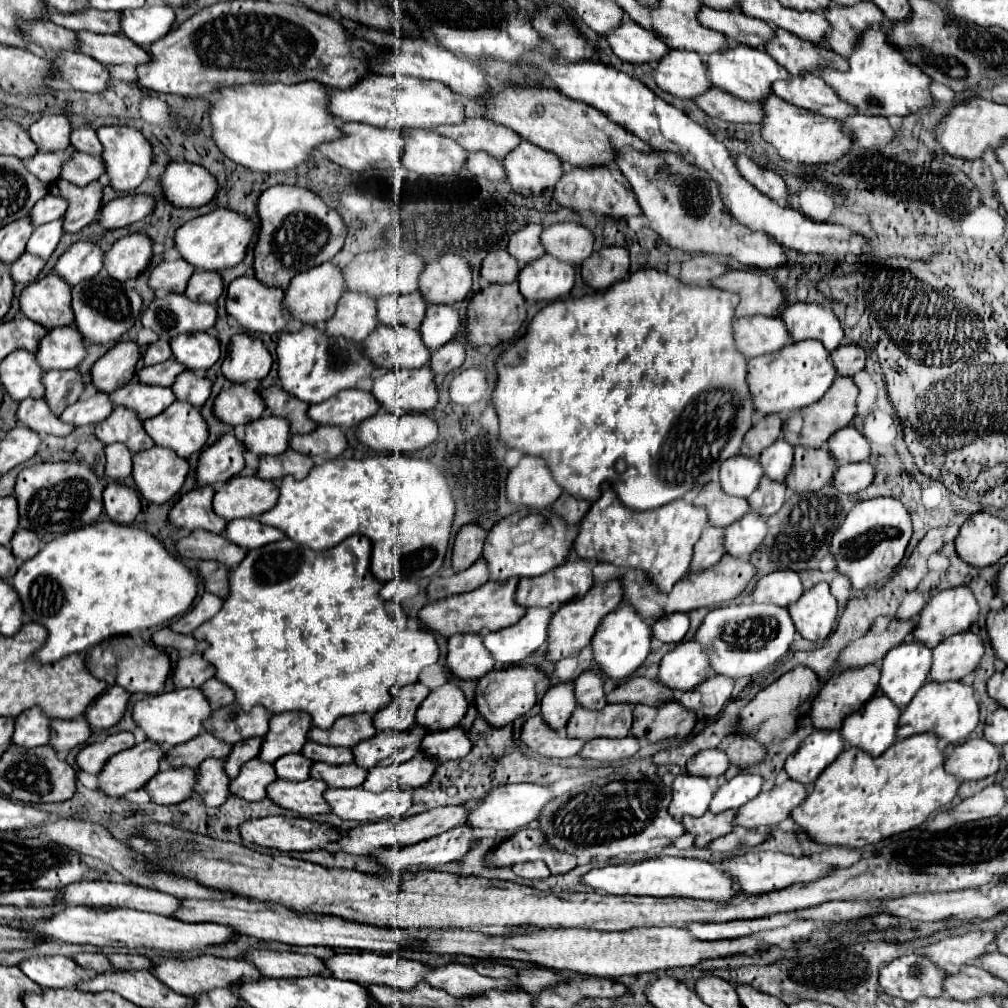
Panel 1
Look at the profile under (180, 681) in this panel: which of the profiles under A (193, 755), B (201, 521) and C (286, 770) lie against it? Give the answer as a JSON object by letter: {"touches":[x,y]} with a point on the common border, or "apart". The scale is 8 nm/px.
{"A":"apart","B":"apart","C":"apart"}

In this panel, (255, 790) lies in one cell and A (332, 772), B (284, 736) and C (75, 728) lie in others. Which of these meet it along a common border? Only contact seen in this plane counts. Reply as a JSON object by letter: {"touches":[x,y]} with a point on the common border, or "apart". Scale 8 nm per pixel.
{"A":"apart","B":{"touches":[264,761]},"C":"apart"}

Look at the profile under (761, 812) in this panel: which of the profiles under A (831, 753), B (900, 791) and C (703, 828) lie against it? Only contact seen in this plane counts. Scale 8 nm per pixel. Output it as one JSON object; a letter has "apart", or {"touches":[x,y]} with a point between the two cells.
{"A":{"touches":[800,782]},"B":{"touches":[801,802]},"C":{"touches":[733,818]}}

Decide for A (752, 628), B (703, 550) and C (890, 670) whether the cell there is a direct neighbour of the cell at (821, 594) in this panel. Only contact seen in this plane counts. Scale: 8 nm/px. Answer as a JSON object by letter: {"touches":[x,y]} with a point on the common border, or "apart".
{"A":{"touches":[790,618]},"B":"apart","C":"apart"}

